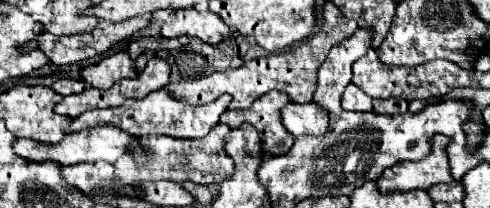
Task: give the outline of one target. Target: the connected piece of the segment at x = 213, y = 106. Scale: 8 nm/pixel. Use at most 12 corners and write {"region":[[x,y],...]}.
{"region":[[167,86],[91,110],[69,132],[111,122],[133,136],[203,138],[229,108],[177,102]]}

